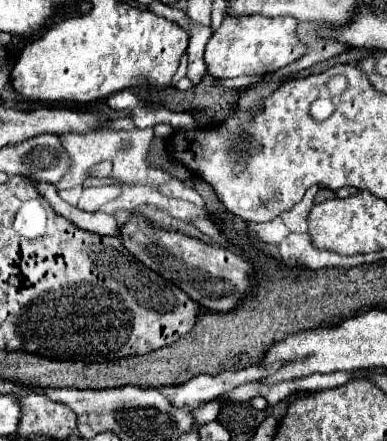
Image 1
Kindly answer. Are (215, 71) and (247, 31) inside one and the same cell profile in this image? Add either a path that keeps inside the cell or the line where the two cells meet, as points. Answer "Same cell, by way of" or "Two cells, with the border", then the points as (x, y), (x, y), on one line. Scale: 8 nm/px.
Same cell, by way of (217, 59), (233, 35)

